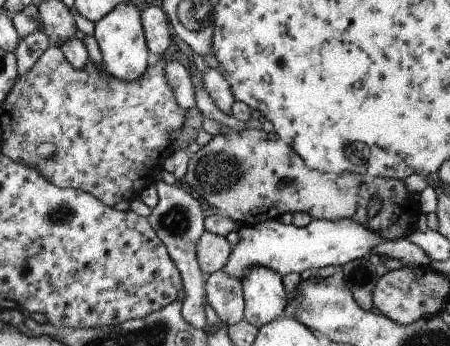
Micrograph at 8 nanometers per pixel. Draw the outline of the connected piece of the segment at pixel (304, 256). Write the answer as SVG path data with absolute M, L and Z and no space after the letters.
M352 218L312 220L301 228L294 223L283 224L278 220L262 222L256 226L241 227L240 243L233 246L228 263L223 267L227 274L243 281L251 267L268 266L283 277L288 273L302 273L305 269L317 271L324 267L343 267L349 261L370 257L376 246L389 242L376 230Z

